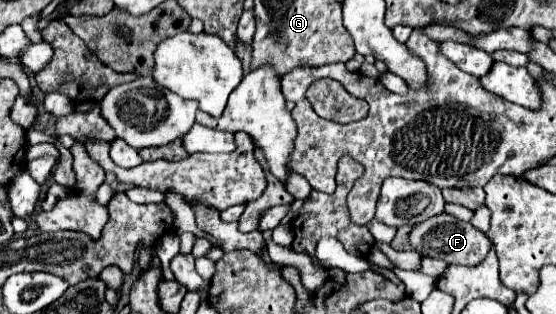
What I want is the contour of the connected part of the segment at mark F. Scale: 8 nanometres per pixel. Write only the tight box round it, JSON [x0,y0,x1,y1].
[410,213,490,265]

